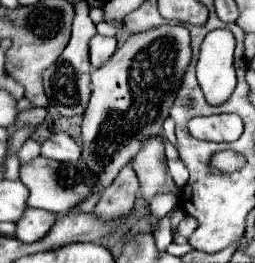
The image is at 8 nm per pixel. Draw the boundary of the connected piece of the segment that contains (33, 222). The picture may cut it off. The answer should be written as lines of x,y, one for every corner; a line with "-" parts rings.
28,208
28,212
24,212
24,216
16,222
16,238
20,242
36,242
50,230
54,222
56,214
48,210

